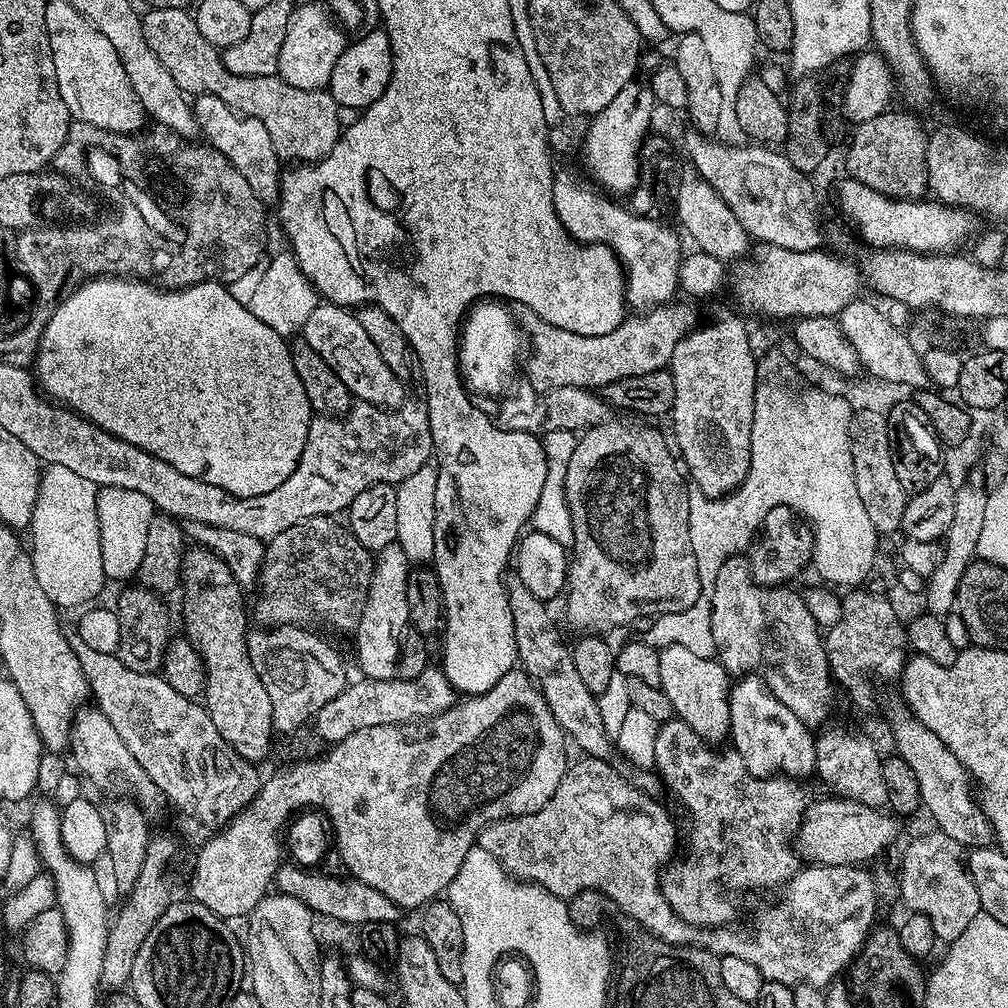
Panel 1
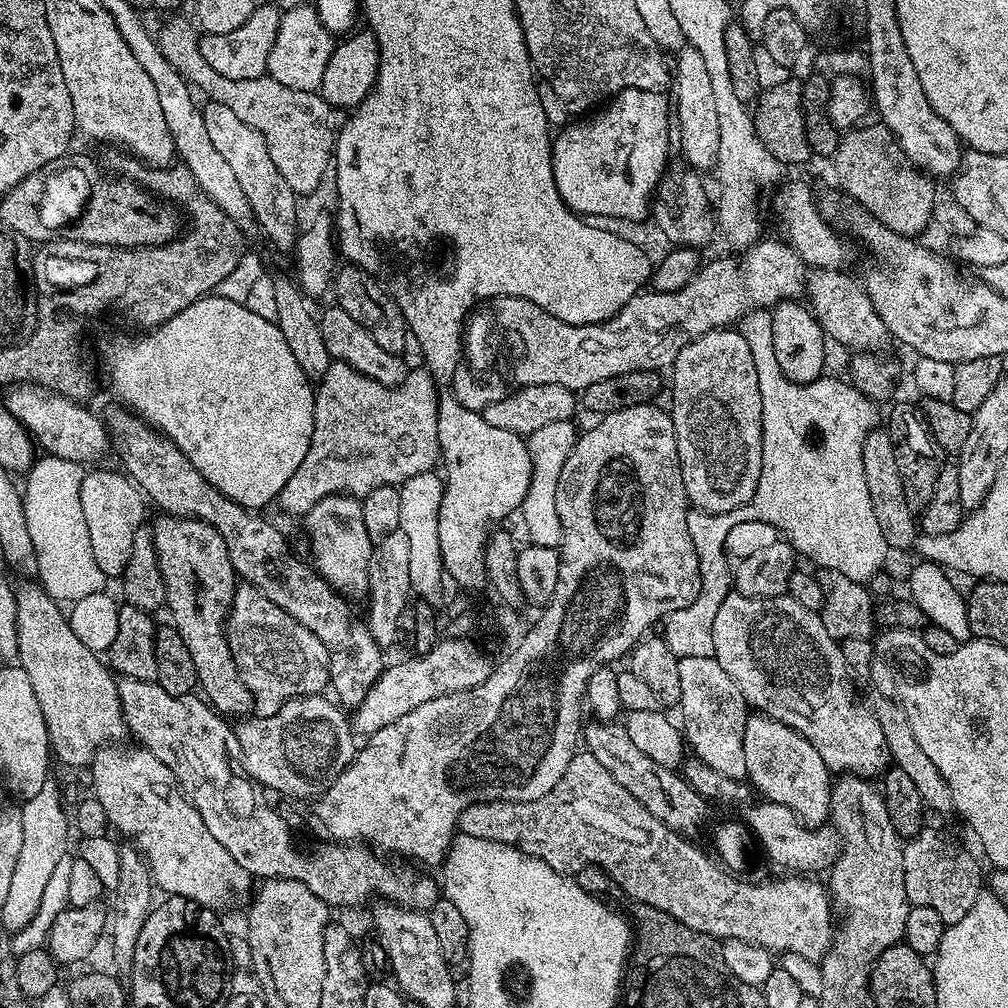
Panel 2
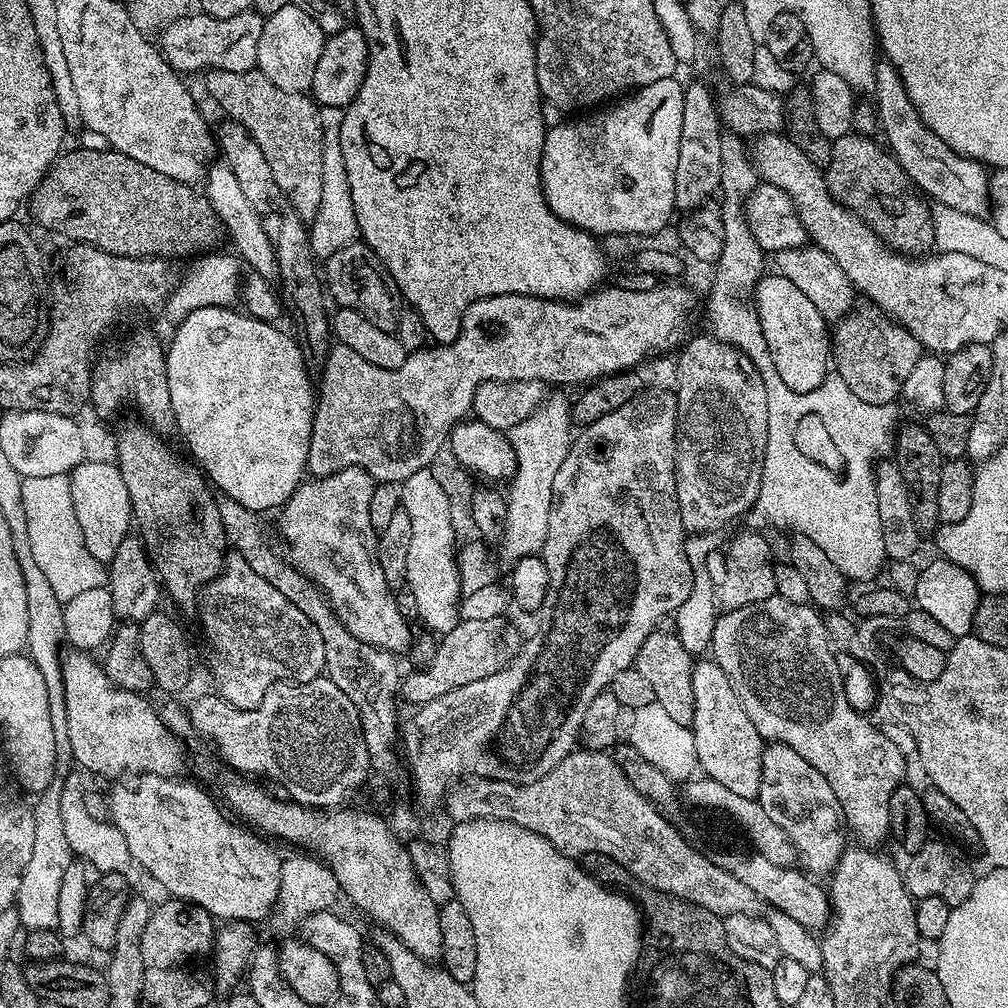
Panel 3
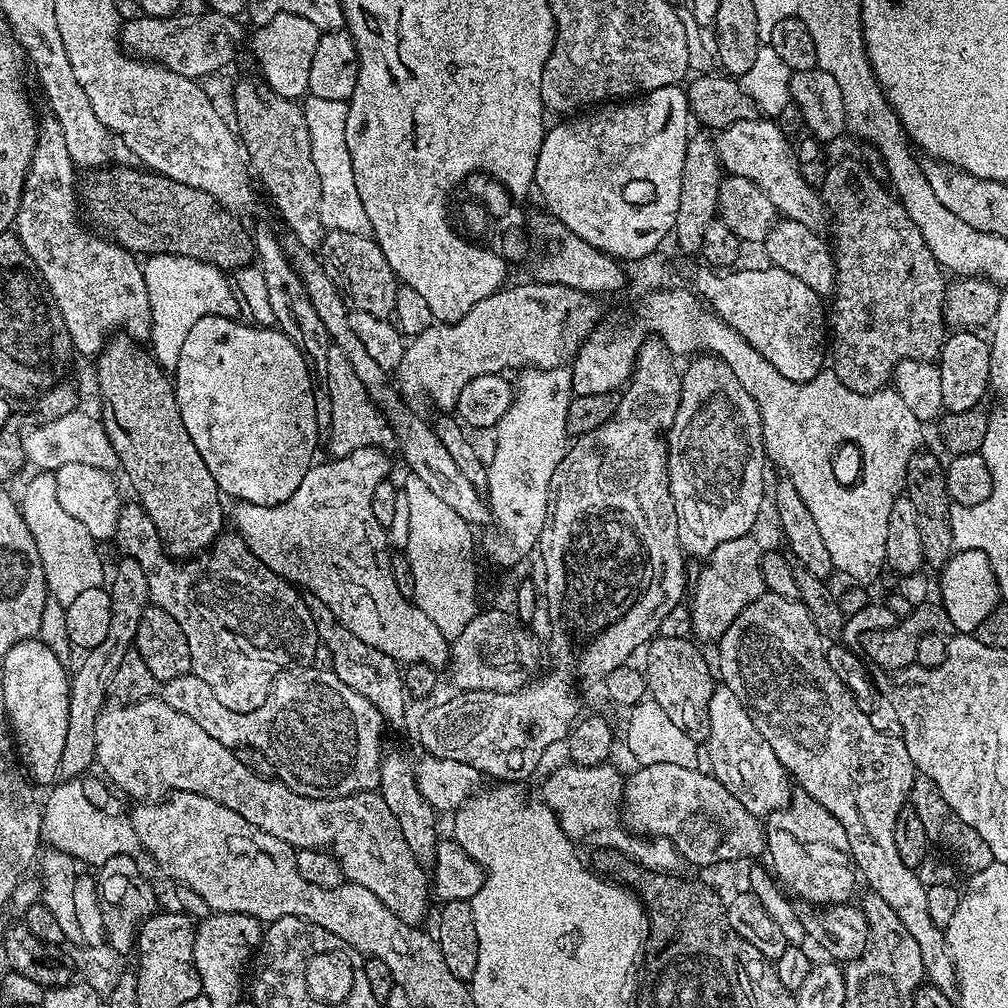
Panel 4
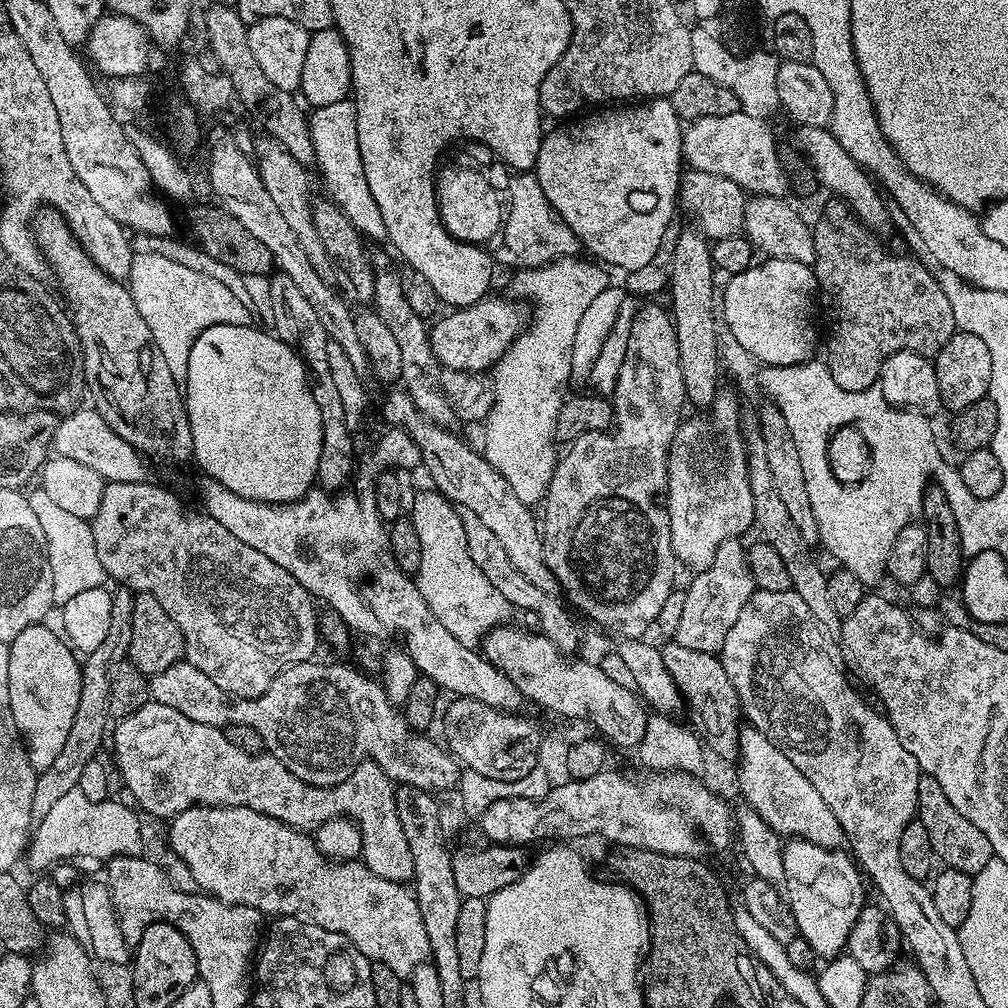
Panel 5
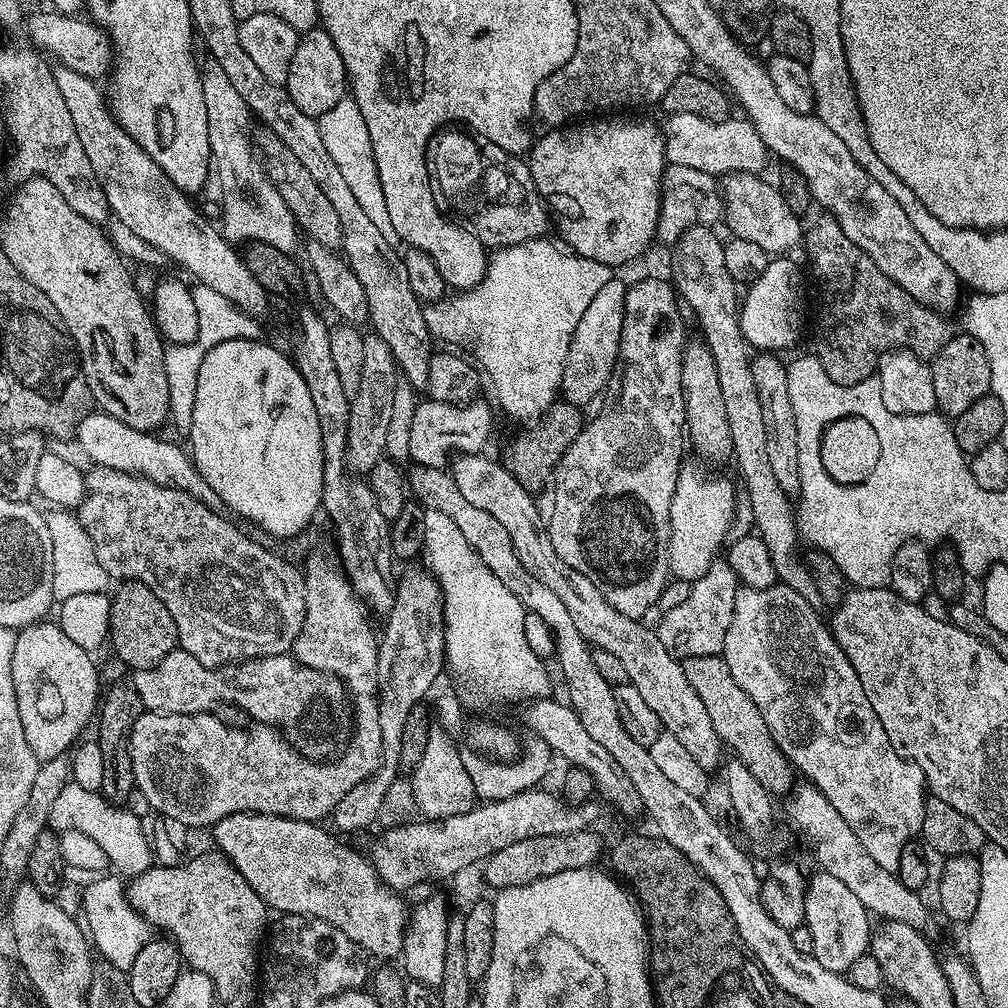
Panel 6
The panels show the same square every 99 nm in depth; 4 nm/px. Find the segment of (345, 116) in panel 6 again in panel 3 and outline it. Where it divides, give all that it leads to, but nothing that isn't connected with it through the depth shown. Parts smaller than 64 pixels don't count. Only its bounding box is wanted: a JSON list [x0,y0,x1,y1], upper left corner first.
[308,108,360,258]

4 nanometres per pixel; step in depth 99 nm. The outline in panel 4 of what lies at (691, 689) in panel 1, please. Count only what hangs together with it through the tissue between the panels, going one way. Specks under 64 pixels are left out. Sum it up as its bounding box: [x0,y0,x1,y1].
[706,686,794,818]

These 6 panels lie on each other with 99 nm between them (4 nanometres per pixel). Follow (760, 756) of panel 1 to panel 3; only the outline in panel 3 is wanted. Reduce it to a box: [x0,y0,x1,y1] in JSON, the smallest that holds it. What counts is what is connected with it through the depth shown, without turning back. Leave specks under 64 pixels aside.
[758,742,846,874]

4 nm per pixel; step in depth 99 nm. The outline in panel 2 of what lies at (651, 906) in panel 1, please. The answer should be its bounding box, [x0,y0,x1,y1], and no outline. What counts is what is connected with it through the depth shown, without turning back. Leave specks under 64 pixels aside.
[458,750,834,962]

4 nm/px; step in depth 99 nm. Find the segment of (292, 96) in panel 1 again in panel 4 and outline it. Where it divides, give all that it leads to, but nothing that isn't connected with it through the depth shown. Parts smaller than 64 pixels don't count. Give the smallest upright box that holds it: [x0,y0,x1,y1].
[232,79,326,249]

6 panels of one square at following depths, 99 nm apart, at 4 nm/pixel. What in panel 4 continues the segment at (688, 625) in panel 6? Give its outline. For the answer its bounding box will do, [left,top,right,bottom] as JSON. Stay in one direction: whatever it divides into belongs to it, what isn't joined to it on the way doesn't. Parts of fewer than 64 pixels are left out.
[692,534,766,642]

